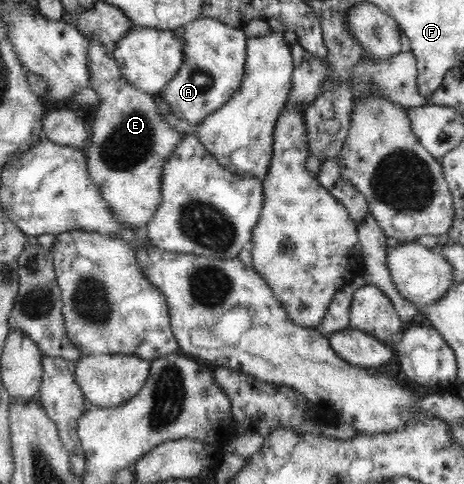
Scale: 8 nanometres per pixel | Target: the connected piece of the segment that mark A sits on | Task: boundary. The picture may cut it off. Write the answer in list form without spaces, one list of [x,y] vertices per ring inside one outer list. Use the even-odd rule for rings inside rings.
[[[204,16],[176,30],[183,37],[184,63],[160,91],[159,98],[168,103],[170,111],[178,118],[196,125],[226,103],[240,87],[248,57],[248,39],[243,28],[234,29]]]

